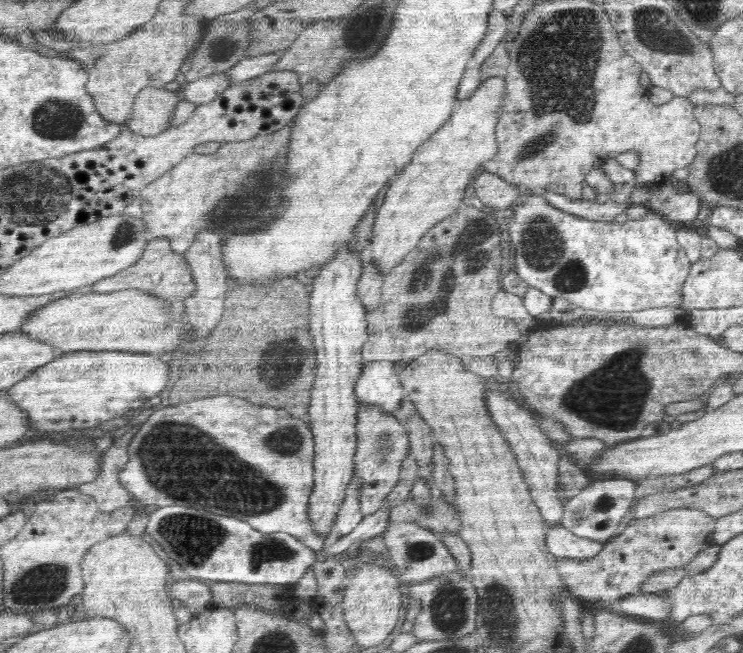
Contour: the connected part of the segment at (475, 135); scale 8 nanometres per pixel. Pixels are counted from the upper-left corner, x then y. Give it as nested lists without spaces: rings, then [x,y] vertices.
[[[490,78],[486,82],[480,84],[480,88],[466,100],[458,102],[456,112],[452,112],[452,120],[448,120],[448,124],[444,124],[444,128],[440,128],[440,132],[436,132],[436,136],[432,136],[412,158],[412,164],[408,164],[408,168],[404,168],[404,172],[390,184],[390,188],[386,190],[386,198],[378,210],[378,218],[374,224],[374,238],[372,238],[372,258],[378,264],[378,268],[386,274],[390,268],[394,268],[396,264],[402,262],[402,258],[414,250],[418,246],[418,242],[422,240],[422,236],[436,226],[440,220],[448,218],[450,214],[454,214],[464,198],[464,192],[468,188],[468,184],[476,178],[480,166],[488,160],[492,160],[498,152],[498,144],[496,144],[496,124],[498,124],[498,112],[504,106],[504,98],[506,98],[506,90],[504,90],[504,78]]]

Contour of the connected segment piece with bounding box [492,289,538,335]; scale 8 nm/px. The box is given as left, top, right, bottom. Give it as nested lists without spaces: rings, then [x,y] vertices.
[[[503,289],[493,298],[492,312],[498,317],[503,317],[504,319],[509,319],[512,323],[516,323],[522,335],[528,334],[530,328],[538,324],[538,318],[528,314],[523,298],[509,294]]]

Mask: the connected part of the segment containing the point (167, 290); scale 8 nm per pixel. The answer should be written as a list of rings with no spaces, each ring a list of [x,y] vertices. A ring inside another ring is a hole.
[[[158,237],[158,240],[150,240],[144,247],[143,255],[140,256],[134,266],[125,268],[124,272],[117,272],[116,276],[110,276],[108,280],[99,280],[96,284],[92,284],[92,292],[112,293],[136,288],[136,290],[148,292],[152,296],[164,298],[168,302],[188,298],[196,290],[194,280],[192,280],[190,270],[184,262],[184,255],[174,252],[169,244],[169,238]]]

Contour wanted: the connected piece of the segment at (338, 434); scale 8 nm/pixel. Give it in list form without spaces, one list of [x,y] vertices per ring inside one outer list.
[[[338,250],[332,262],[320,267],[310,294],[310,330],[316,346],[318,372],[312,384],[309,402],[311,431],[315,442],[313,458],[314,490],[308,500],[308,521],[316,534],[335,531],[346,536],[363,520],[360,511],[362,481],[355,470],[356,423],[359,402],[355,382],[365,363],[361,348],[367,341],[366,309],[356,296],[356,284],[362,274],[362,262],[350,250]]]

